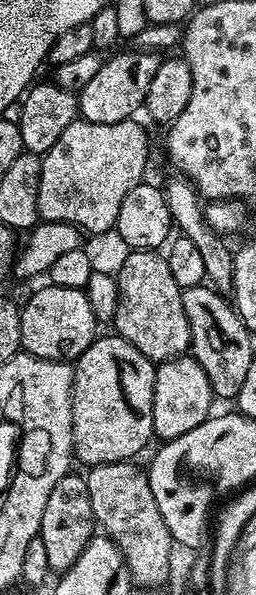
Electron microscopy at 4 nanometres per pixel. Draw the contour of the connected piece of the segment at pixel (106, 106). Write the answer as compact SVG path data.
M139 50L143 52L116 51L112 60L103 60L97 74L89 78L89 82L78 93L79 116L91 122L121 122L130 120L136 115L135 111L144 107L149 82L153 82L153 74L157 74L161 56L155 50Z

